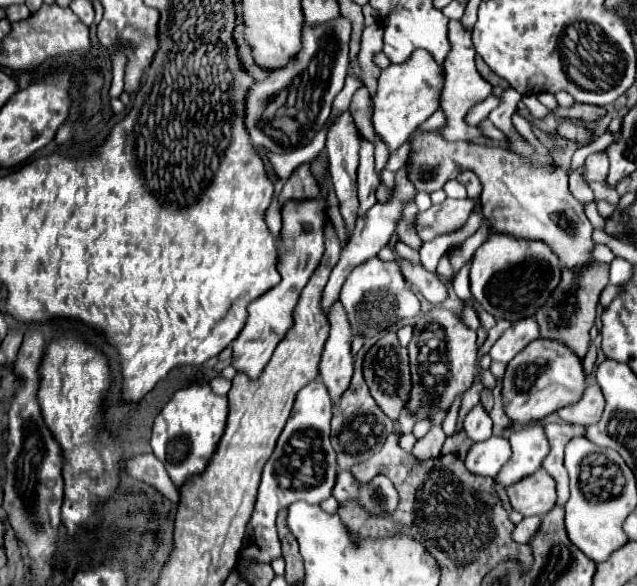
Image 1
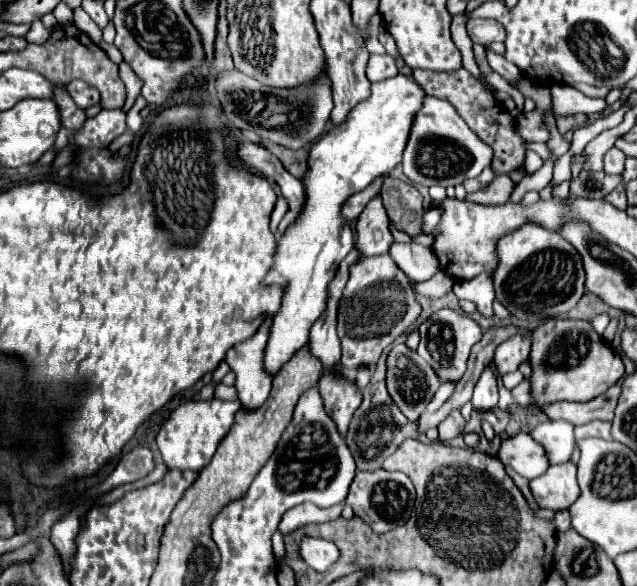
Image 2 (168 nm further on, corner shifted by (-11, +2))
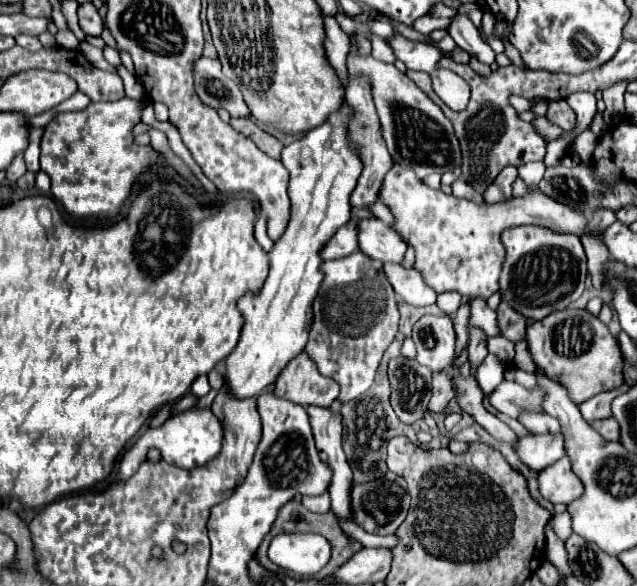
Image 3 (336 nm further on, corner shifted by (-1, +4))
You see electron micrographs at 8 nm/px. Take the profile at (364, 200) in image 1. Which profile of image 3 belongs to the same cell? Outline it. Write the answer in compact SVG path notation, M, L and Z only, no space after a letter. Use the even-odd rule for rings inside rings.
M352 217L350 223L346 223L346 227L342 227L342 231L336 231L332 235L330 243L326 243L326 251L322 251L322 257L340 259L354 251L358 251L358 219L356 217Z

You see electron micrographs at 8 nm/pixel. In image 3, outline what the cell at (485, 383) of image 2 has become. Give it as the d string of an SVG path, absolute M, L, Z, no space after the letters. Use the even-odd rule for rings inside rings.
M470 329L470 347L468 347L468 351L470 351L470 355L468 355L470 373L472 373L472 377L476 377L478 365L480 365L480 363L484 361L484 357L488 355L484 331L480 331L480 329Z

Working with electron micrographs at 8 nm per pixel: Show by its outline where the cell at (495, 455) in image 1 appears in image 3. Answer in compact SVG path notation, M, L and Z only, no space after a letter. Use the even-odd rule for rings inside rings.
M526 435L526 437L518 437L512 443L512 449L520 457L520 461L526 467L530 467L532 471L542 471L550 463L556 463L560 457L564 457L562 435Z

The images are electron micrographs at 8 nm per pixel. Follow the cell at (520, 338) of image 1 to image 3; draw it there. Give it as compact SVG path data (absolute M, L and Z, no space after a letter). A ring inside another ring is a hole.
M488 355L476 373L476 379L478 379L482 391L484 393L494 391L504 381L504 371L506 371L506 363L500 361L496 355Z

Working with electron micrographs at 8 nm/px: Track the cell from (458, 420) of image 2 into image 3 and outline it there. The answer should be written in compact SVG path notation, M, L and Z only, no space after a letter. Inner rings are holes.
M446 371L434 375L432 379L432 399L428 403L428 409L434 413L446 413L450 401L456 397L456 387L448 379Z

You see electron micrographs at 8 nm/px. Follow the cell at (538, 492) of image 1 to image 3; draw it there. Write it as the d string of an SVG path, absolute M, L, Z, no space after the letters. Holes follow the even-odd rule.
M566 457L538 473L538 487L544 499L550 503L572 503L582 495L582 481L574 475Z

